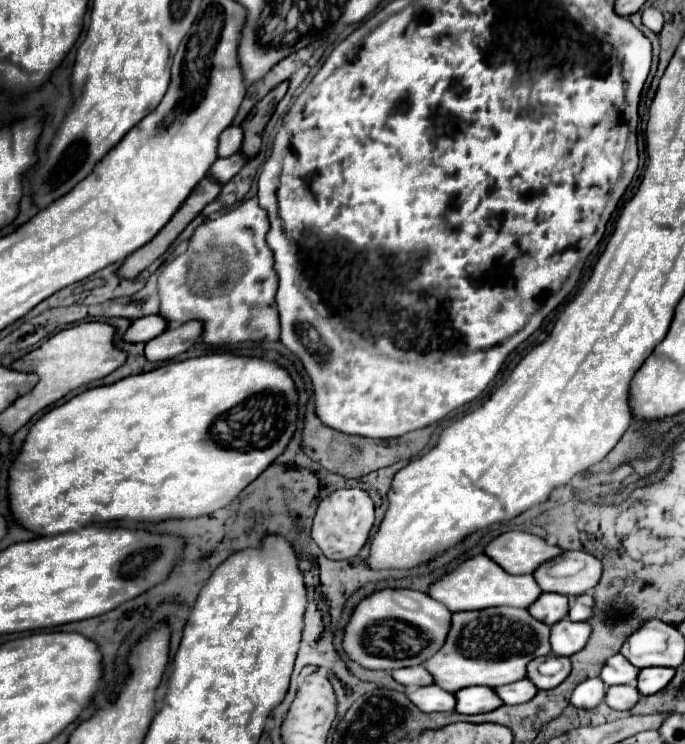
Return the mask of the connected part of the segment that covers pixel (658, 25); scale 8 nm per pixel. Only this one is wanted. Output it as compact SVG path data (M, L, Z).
M647 7L643 11L643 25L647 29L651 29L653 33L659 33L663 29L663 15L661 15L661 11L655 9L655 7Z

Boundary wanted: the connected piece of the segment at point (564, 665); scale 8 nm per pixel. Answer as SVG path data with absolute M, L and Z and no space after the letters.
M559 655L537 657L527 665L527 679L533 681L539 689L555 689L571 673L571 661Z

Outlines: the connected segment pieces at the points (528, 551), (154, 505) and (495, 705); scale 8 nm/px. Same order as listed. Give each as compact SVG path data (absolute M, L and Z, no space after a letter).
M509 531L493 539L485 547L485 553L507 573L525 575L533 573L541 563L559 557L563 549L549 545L545 539L531 533Z
M213 353L197 359L179 361L179 363L167 363L155 371L131 375L117 383L83 391L75 395L71 401L63 403L61 407L55 407L49 413L45 413L31 427L21 453L17 455L13 467L9 469L9 499L11 499L13 517L23 527L39 535L57 535L91 523L107 523L115 519L161 521L169 517L199 517L199 515L213 513L223 505L227 505L227 501L233 501L287 449L289 441L297 431L297 421L299 421L297 401L299 401L297 387L285 367L281 367L275 361L267 361L263 357L239 357L231 353Z
M467 687L461 689L459 693L455 693L457 697L457 713L467 713L467 715L475 715L475 713L487 713L487 711L495 711L503 705L501 697L497 697L495 689L487 689L487 687Z

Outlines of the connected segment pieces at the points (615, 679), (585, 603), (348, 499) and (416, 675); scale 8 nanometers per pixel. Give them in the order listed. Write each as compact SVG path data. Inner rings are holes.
M621 653L613 655L603 671L601 671L601 679L605 685L635 685L635 677L639 675L639 669L635 669L635 665L631 665Z
M579 595L573 605L569 607L569 619L571 621L589 621L593 613L595 599L591 595Z
M337 489L319 503L313 521L313 539L329 559L349 559L361 551L373 527L373 501L361 489Z
M411 667L411 669L395 669L393 679L399 683L417 683L417 685L405 685L409 689L413 687L423 687L423 685L433 685L435 679L431 673L427 673L425 667Z

